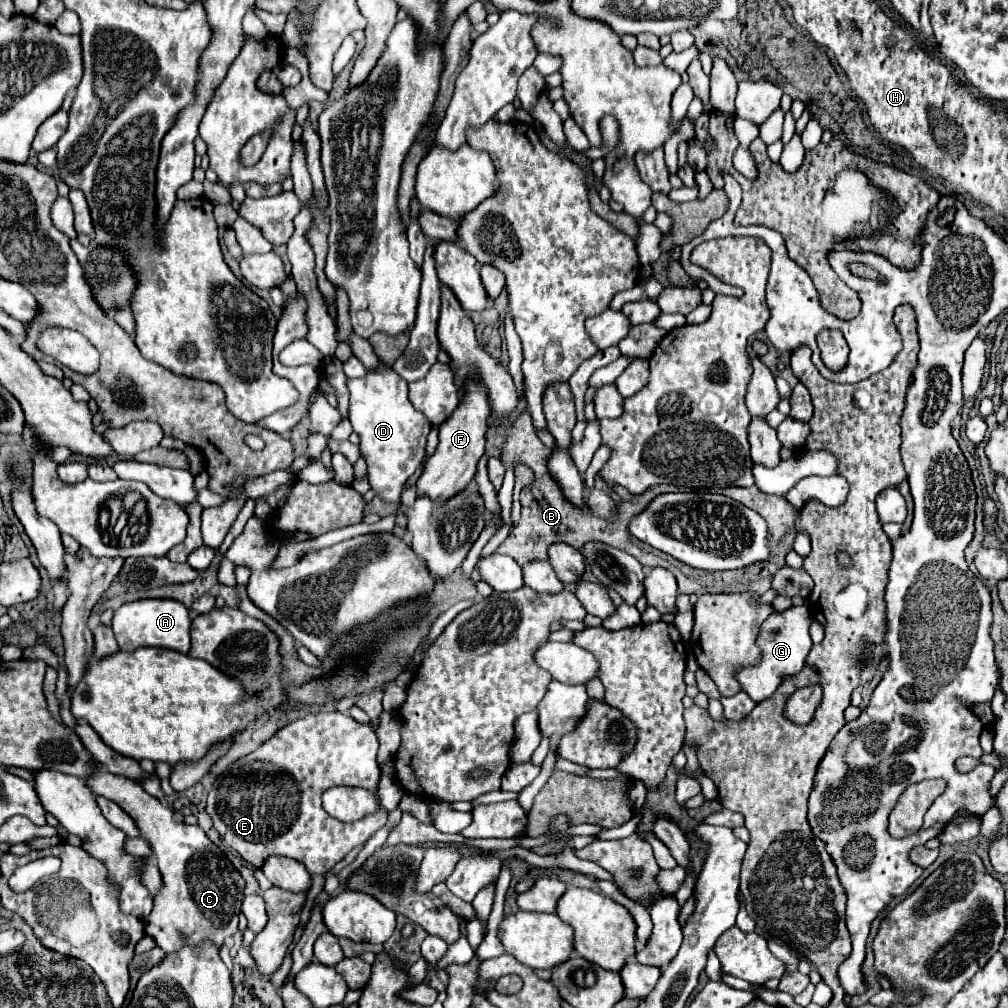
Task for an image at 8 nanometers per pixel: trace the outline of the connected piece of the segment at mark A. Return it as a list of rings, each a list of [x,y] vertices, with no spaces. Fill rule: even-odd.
[[[147,598],[147,600],[127,602],[115,610],[111,628],[113,628],[113,634],[119,642],[119,650],[135,650],[139,646],[155,646],[155,648],[169,648],[169,650],[177,650],[177,652],[187,654],[191,648],[189,608],[185,608],[177,600]]]

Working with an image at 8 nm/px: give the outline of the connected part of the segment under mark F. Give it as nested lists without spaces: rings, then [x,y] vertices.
[[[469,380],[465,384],[465,398],[461,398],[461,404],[449,416],[449,420],[439,426],[439,444],[433,456],[425,462],[423,472],[417,480],[417,496],[429,496],[431,502],[445,504],[445,500],[453,498],[453,494],[465,490],[465,486],[475,476],[479,458],[485,454],[487,418],[489,418],[487,390],[477,380]]]

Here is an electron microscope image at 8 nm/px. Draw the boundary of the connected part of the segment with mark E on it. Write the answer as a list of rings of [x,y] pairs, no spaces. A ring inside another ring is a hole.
[[[319,712],[297,718],[295,722],[277,730],[273,738],[261,744],[255,752],[235,760],[223,774],[215,778],[213,790],[207,796],[207,812],[213,818],[213,826],[221,834],[223,842],[237,850],[253,866],[261,866],[269,854],[281,854],[295,858],[311,874],[323,874],[341,862],[353,848],[363,846],[381,826],[387,822],[387,810],[379,810],[369,818],[345,824],[329,816],[321,806],[321,794],[333,786],[361,786],[377,790],[379,766],[377,766],[377,736],[369,724],[359,724],[351,716],[341,712]]]

